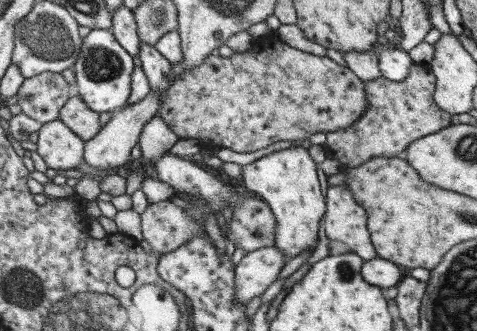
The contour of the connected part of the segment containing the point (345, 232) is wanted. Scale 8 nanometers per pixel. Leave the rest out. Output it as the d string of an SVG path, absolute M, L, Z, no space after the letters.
M329 185L326 198L325 232L330 240L347 244L351 253L365 261L377 256L367 228L368 214L343 185Z

